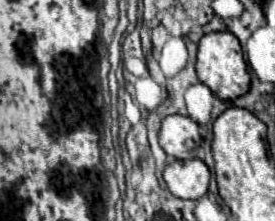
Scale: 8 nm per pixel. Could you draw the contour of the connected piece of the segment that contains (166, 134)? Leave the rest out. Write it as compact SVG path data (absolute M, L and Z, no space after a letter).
M173 114L163 118L159 130L159 144L167 152L169 158L195 158L201 146L199 126L181 114Z

